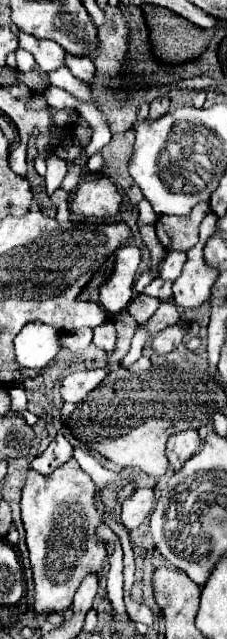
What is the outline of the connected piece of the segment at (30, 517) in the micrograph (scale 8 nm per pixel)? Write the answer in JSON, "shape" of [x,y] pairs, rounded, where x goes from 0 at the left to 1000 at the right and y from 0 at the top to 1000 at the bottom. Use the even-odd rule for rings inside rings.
{"shape":[[[330,717],[295,720],[286,726],[269,726],[251,736],[233,736],[207,745],[154,736],[128,736],[119,742],[119,754],[101,764],[101,779],[93,779],[93,811],[119,833],[128,873],[137,873],[145,905],[154,905],[154,958],[163,961],[207,964],[233,958],[295,955],[322,942],[322,930],[348,920],[357,908],[383,898],[419,898],[419,886],[454,886],[454,873],[471,870],[471,861],[436,858],[445,845],[427,842],[427,826],[454,820],[419,789],[427,770],[436,770],[427,757],[401,751],[383,739],[348,732]],[[251,808],[348,808],[348,811],[330,820],[251,820]]]}

